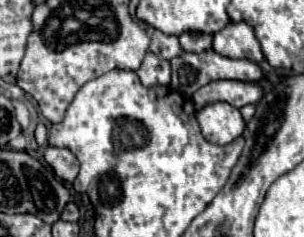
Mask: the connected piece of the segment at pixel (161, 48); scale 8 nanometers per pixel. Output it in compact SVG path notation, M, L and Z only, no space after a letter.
M154 30L154 32L152 32L150 50L152 50L156 56L164 58L164 60L172 60L172 58L176 58L176 56L182 54L182 48L180 48L178 38L176 38L176 36L168 36L168 34L160 32L160 30Z

